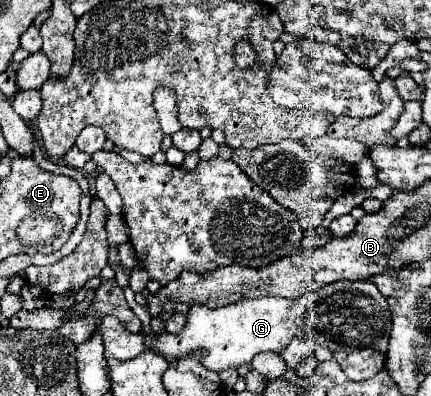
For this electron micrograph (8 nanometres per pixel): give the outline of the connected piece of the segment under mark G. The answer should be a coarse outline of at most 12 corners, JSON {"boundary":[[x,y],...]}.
{"boundary":[[372,280],[298,298],[190,306],[146,336],[170,364],[222,372],[292,338],[330,348],[350,380],[384,368],[390,310]]}

